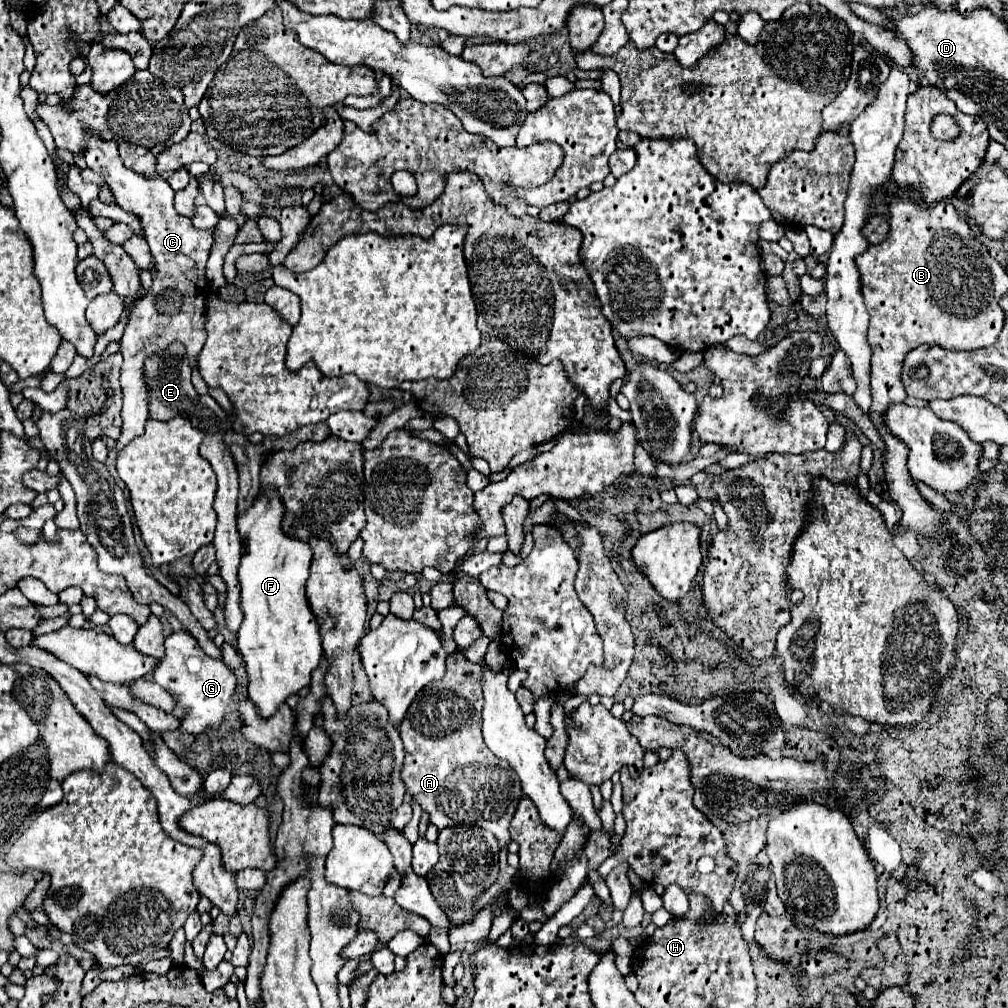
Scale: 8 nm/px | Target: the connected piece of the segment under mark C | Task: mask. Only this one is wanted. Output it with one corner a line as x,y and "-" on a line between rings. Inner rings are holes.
86,132
84,158
90,170
100,174
104,182
110,186
116,204
126,212
138,214
142,230
146,234
146,242
156,260
156,274
150,292
136,302
132,316
126,324
124,336
120,340
120,354
124,358
120,370
122,384
122,432
116,440
116,450
120,452
128,442
136,436
144,434
144,424
150,418
148,408
148,386
144,386
144,362
152,354
166,350
172,342
180,342
186,348
190,366
196,366
196,356
200,354
206,332
204,332
204,306
208,284
204,278
206,260
212,250
212,230
196,230
190,218
180,216
174,206
174,190
164,178
148,180
134,170
128,170
120,162
116,142
108,142
104,138
96,138
96,134

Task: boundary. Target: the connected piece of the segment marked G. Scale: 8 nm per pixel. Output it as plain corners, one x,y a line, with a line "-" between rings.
174,632
166,638
166,656
154,670
154,682
170,692
176,702
176,710
170,714
180,718
180,730
192,736
216,730
224,722
226,708
236,692
234,672
216,658
210,658
188,632

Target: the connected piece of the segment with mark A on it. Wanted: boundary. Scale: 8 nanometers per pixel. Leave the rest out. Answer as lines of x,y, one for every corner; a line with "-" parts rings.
454,652
448,656
444,678
420,690
420,694
414,698
400,726
400,736
404,742
402,780
406,784
408,794
422,806
424,812
430,814
430,822
438,830
446,826
456,826
456,824
476,824
484,830
490,830
496,836
500,848
508,848
508,844
512,842
508,834
508,826
522,798
520,780
516,778
516,772
508,766
508,762
488,752
480,732
480,724
482,724
480,712
482,712
480,664
470,662
462,652

